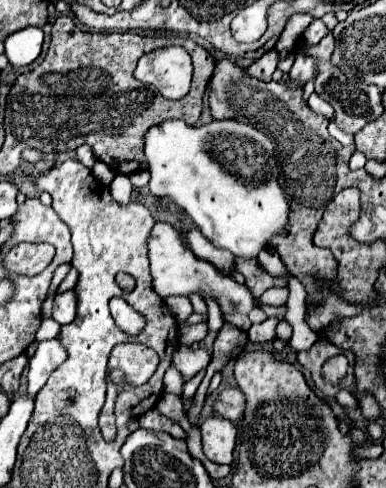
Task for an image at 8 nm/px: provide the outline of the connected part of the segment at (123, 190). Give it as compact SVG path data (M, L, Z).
M117 174L109 188L111 188L111 196L113 196L113 200L117 200L117 204L131 202L131 190L133 190L133 186L129 182L129 176Z

